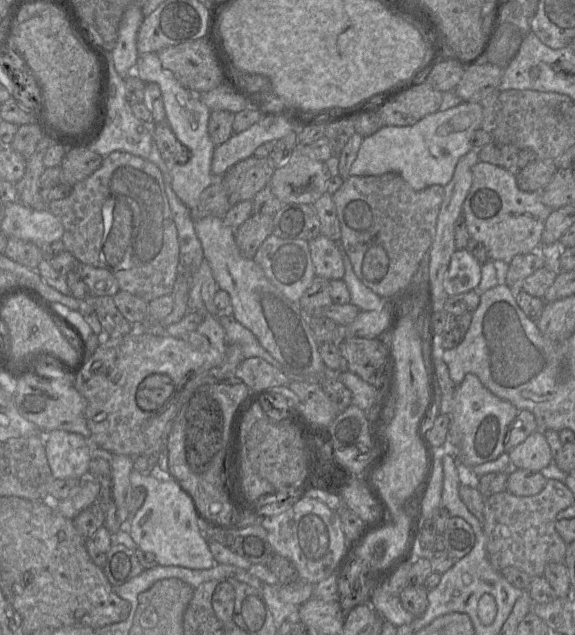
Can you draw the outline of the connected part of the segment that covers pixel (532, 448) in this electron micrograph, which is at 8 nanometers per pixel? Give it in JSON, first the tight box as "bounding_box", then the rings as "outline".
{"bounding_box":[508,429,553,472],"outline":[[[538,429],[511,449],[508,456],[511,469],[527,469],[539,472],[553,462],[544,431]]]}

